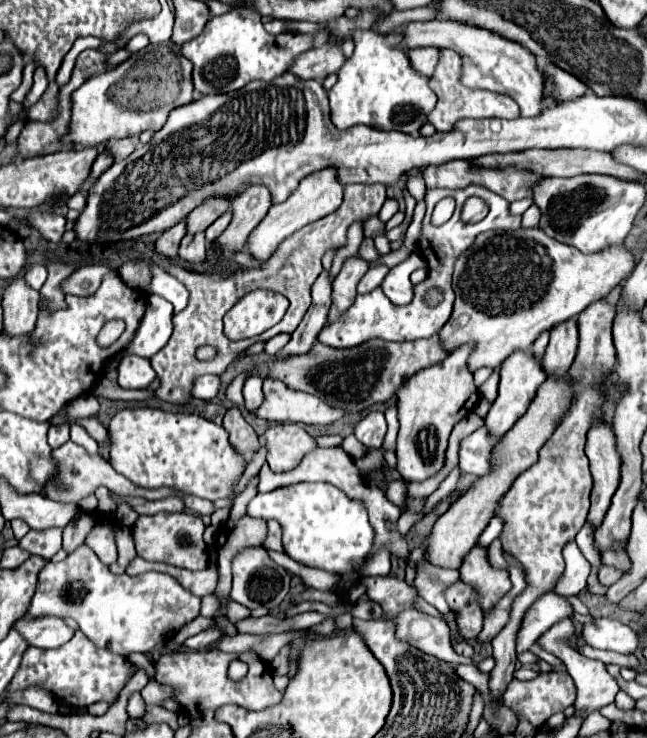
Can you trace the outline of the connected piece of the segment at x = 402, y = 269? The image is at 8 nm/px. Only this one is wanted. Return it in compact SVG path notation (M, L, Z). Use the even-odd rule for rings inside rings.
M412 252L402 264L398 264L390 270L390 274L382 282L382 290L393 304L401 306L412 301L414 286L410 275L422 266L426 266L426 264L424 264L424 258L420 256L420 252Z

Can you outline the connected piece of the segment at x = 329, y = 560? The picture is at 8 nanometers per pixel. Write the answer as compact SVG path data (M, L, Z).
M300 482L300 484L290 484L290 486L282 486L276 488L272 492L266 494L256 494L252 498L252 502L248 504L248 514L252 518L262 518L262 520L278 520L282 526L282 546L284 552L310 568L320 568L326 570L330 574L348 574L356 570L356 562L362 560L362 556L366 556L372 546L374 546L374 528L368 522L368 514L366 508L362 506L362 502L358 500L350 500L346 494L342 494L342 490L338 490L332 484L326 482Z

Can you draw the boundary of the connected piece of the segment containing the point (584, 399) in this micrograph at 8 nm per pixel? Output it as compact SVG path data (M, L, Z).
M608 300L592 302L582 314L578 316L578 330L580 330L580 346L576 360L570 368L572 378L578 380L578 396L576 404L564 416L564 420L556 426L550 440L540 450L540 460L522 472L508 494L502 498L498 516L504 518L506 526L500 534L504 550L512 552L524 566L526 572L526 588L520 596L514 598L510 608L510 620L500 630L500 634L492 640L496 666L490 672L490 690L498 702L498 694L508 682L514 678L514 660L516 660L516 638L528 608L544 594L554 592L560 576L564 574L564 560L562 560L562 546L578 534L582 524L586 522L588 508L590 508L590 490L592 490L592 476L588 468L588 458L584 454L586 444L586 430L590 428L592 416L598 412L602 404L602 390L600 384L608 374L614 372L616 362L616 348L612 342L612 320L616 316L616 306Z

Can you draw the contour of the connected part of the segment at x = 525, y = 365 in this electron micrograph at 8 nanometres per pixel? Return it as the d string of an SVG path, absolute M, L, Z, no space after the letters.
M524 350L512 352L500 366L500 386L498 386L498 398L494 400L488 416L486 416L486 426L490 434L506 434L518 418L522 418L528 410L528 404L532 402L538 386L546 380L546 372L542 368L542 362L532 354Z

